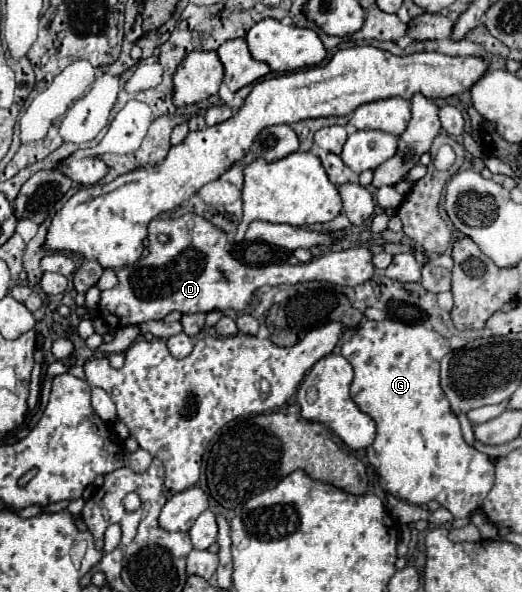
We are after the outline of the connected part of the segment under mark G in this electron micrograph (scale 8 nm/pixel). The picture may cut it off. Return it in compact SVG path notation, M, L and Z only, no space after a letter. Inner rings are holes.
M363 320L353 338L343 344L341 354L355 370L351 398L363 412L371 414L377 424L377 436L367 448L367 460L379 472L381 488L409 504L427 504L437 500L453 514L453 518L467 518L483 504L483 498L487 498L493 486L495 466L485 454L463 442L459 418L451 412L449 402L443 398L443 390L439 386L439 362L449 350L447 338L431 328L423 328L421 324L411 326L397 320Z

